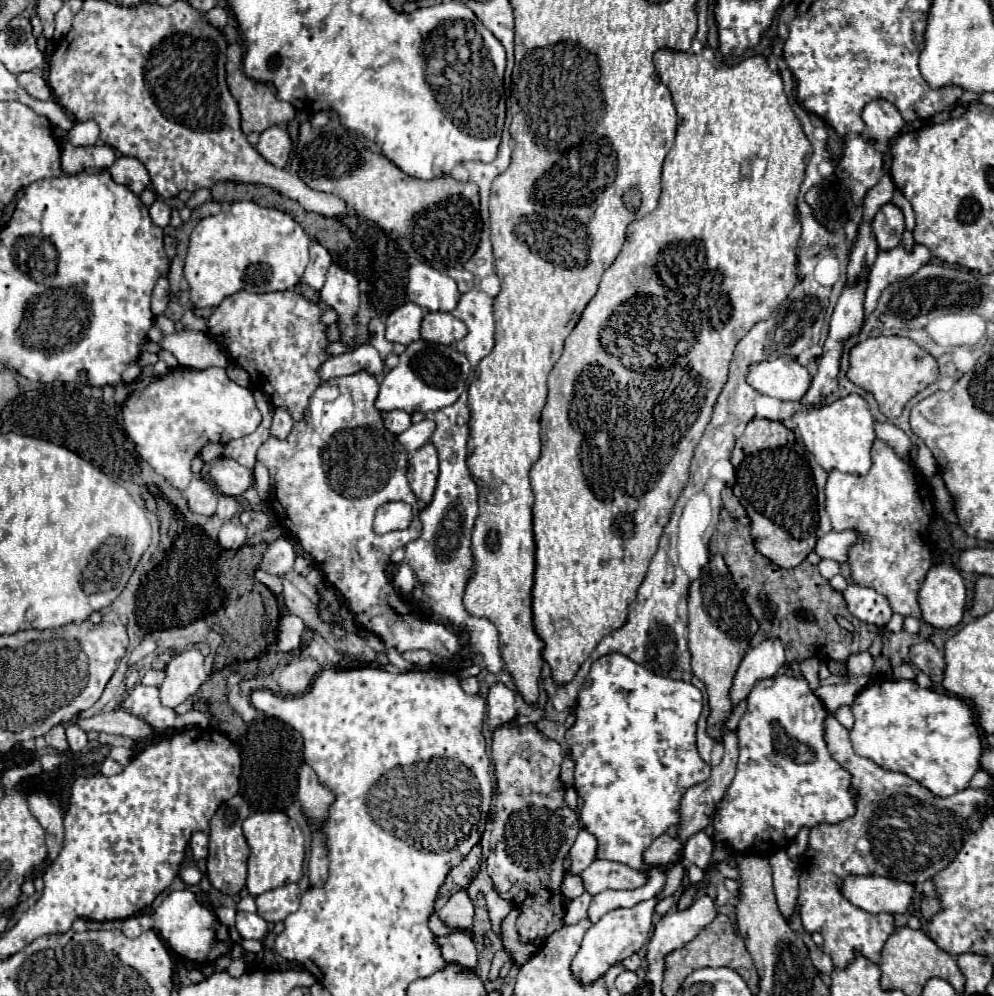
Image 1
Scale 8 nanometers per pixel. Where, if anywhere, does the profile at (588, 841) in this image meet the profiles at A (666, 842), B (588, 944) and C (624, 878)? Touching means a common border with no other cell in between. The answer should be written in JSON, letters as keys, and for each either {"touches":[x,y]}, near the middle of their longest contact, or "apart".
{"A":"apart","B":"apart","C":{"touches":[588,865]}}

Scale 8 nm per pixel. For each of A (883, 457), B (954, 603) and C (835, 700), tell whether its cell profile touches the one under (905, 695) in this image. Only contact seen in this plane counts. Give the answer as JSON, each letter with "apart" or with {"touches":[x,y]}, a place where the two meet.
{"A":"apart","B":"apart","C":{"touches":[861,690]}}

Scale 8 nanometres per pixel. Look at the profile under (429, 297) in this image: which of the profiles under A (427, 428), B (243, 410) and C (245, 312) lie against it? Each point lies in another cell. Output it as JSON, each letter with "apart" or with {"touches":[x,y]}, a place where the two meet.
{"A":"apart","B":"apart","C":"apart"}

